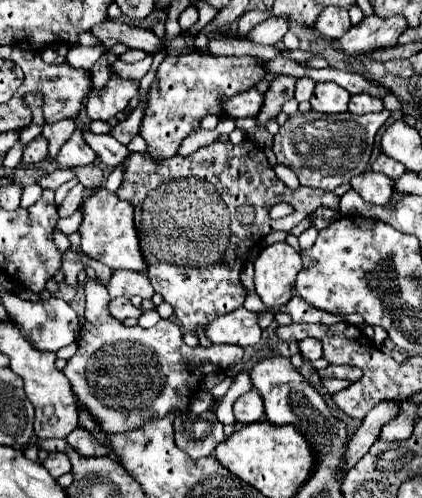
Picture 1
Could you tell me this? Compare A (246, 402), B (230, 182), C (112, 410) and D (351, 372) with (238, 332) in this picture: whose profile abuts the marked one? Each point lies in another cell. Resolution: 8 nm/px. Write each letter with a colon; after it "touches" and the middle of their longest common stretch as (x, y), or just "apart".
A: apart
B: touches (223, 315)
C: touches (230, 344)
D: apart

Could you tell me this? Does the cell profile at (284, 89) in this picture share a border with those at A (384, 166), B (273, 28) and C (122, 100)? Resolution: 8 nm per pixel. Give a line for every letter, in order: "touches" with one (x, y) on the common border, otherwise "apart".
A: apart
B: apart
C: apart

